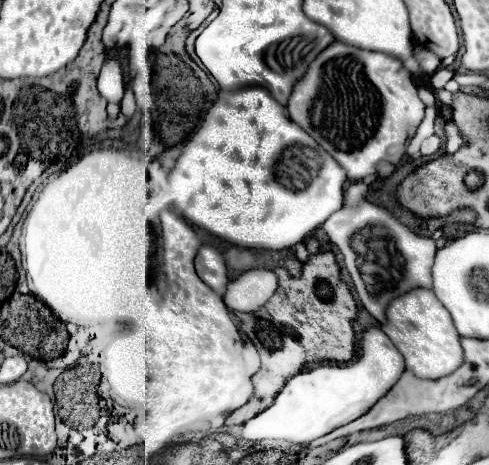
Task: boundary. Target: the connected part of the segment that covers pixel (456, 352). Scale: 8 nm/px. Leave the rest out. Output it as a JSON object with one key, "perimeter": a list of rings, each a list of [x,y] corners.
{"perimeter":[[[412,289],[390,301],[386,309],[388,321],[382,325],[382,331],[394,341],[400,353],[406,359],[406,369],[412,371],[418,379],[440,379],[450,375],[458,365],[462,365],[462,347],[460,335],[452,323],[448,309],[436,299],[430,289]]]}

